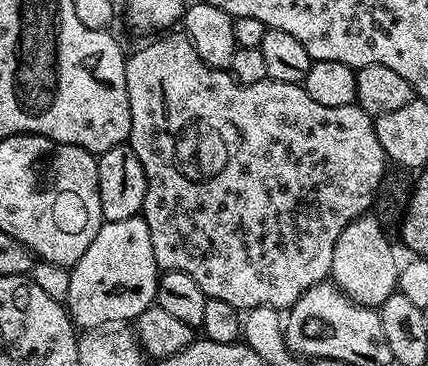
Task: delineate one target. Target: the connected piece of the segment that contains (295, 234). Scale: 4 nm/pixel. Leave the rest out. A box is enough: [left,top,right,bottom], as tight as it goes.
[124,31,388,311]

